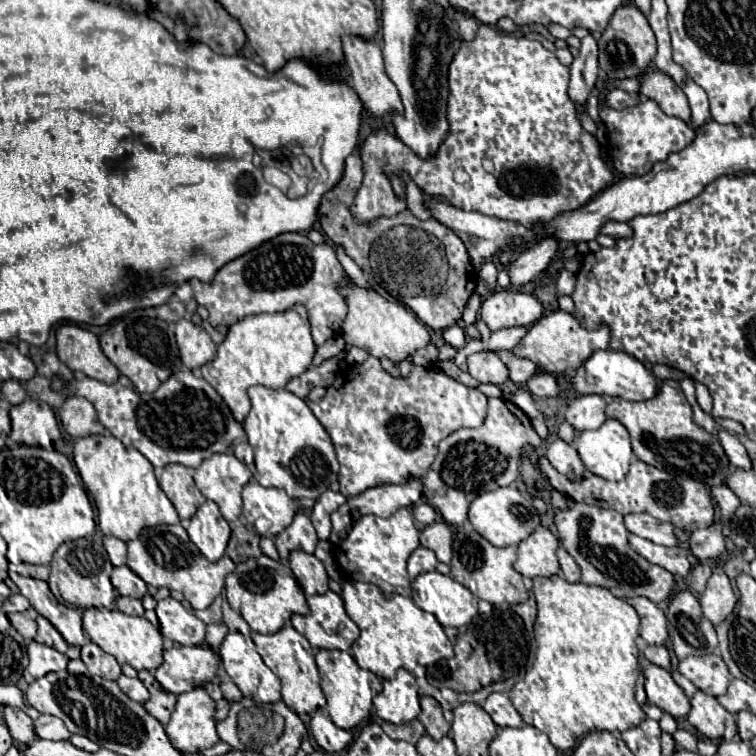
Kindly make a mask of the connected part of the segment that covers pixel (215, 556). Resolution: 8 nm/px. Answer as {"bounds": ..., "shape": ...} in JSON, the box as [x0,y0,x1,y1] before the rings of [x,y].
{"bounds":[186,501,230,561],"shape":[[[206,501],[196,511],[196,515],[188,521],[186,531],[208,561],[218,561],[224,555],[230,539],[230,525],[220,515],[214,501]]]}

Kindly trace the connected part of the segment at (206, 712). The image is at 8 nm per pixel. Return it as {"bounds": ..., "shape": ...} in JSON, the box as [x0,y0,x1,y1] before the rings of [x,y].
{"bounds":[164,687,220,753],"shape":[[[202,687],[178,697],[170,723],[164,729],[180,753],[198,753],[220,741],[212,719],[212,707],[214,703]]]}

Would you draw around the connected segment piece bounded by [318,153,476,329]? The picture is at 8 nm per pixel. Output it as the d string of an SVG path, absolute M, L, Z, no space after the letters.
M358 153L348 155L344 177L338 181L338 185L332 191L328 191L322 197L322 203L318 209L318 221L320 221L320 227L324 229L326 237L344 247L346 255L366 273L370 283L376 283L378 287L386 289L386 293L390 297L394 297L398 303L412 309L414 315L424 325L428 325L432 329L446 329L446 327L454 325L462 317L466 301L470 299L470 295L476 289L476 271L468 259L468 251L466 251L462 239L458 239L452 231L448 231L444 225L440 225L432 219L430 221L416 219L410 213L410 209L400 211L394 217L378 217L374 223L360 223L352 215L350 205L362 185L362 177L364 177L364 171L362 171L360 155Z

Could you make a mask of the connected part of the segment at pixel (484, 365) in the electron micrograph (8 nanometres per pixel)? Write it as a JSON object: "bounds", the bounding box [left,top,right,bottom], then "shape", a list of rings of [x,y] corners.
{"bounds":[468,351,508,385],"shape":[[[490,351],[468,355],[468,373],[480,383],[502,385],[508,379],[506,363],[496,353],[490,353]]]}

